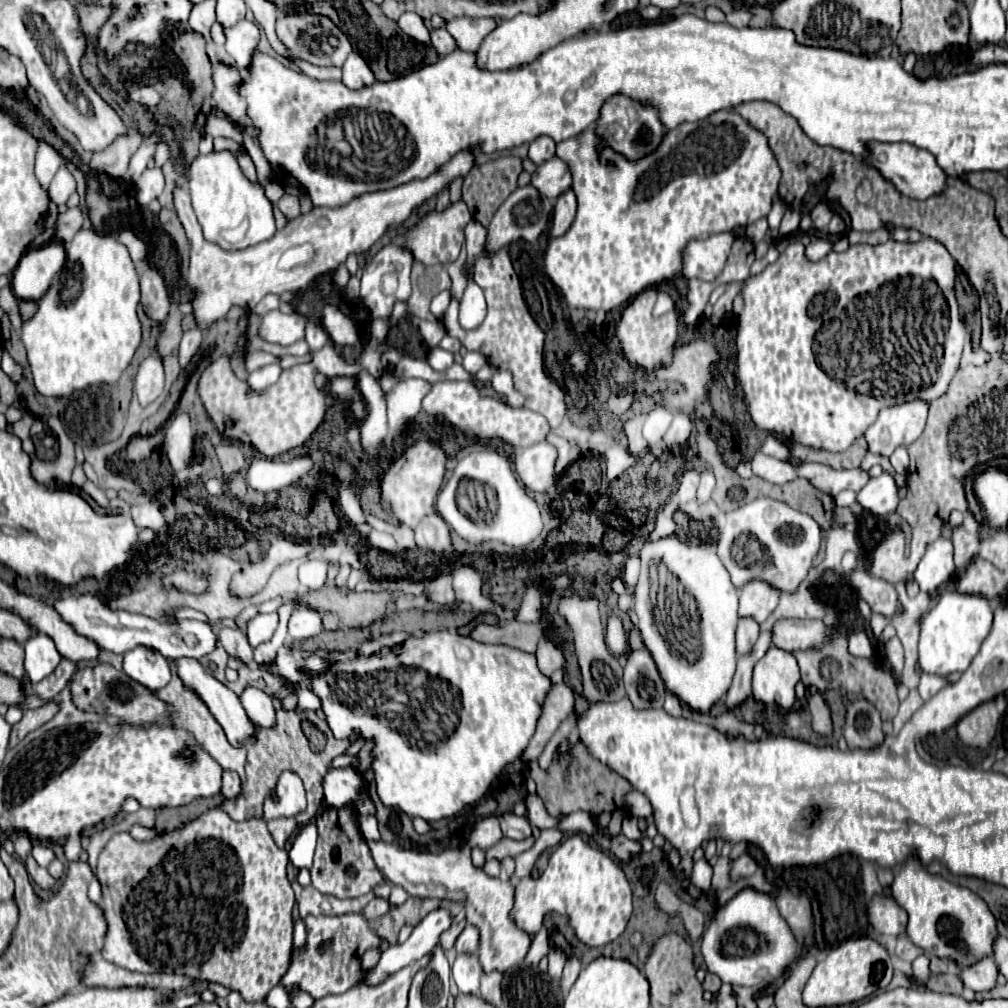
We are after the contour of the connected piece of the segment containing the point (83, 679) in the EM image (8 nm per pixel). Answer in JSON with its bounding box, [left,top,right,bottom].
[72,664,168,726]

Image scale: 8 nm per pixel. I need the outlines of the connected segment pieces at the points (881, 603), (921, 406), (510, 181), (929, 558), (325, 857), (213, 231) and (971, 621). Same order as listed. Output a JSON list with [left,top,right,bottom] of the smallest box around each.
[[850,570,898,618],[866,400,930,456],[462,156,522,228],[914,538,956,594],[312,808,382,898],[188,150,276,250],[920,592,994,676]]

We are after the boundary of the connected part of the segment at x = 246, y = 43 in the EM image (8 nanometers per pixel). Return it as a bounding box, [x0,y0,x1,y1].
[224,20,260,72]

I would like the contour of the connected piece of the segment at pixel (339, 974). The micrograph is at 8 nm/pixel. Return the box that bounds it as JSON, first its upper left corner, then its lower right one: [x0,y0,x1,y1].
[280,914,382,1000]

